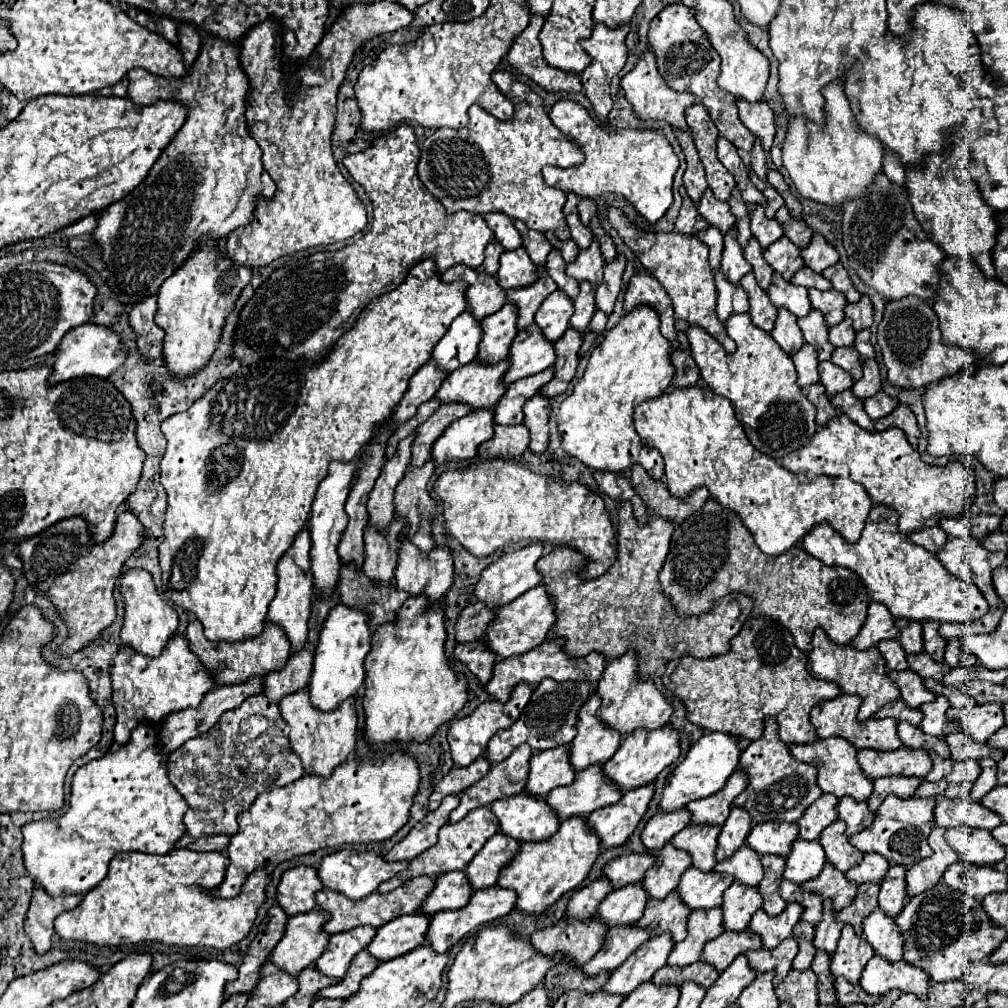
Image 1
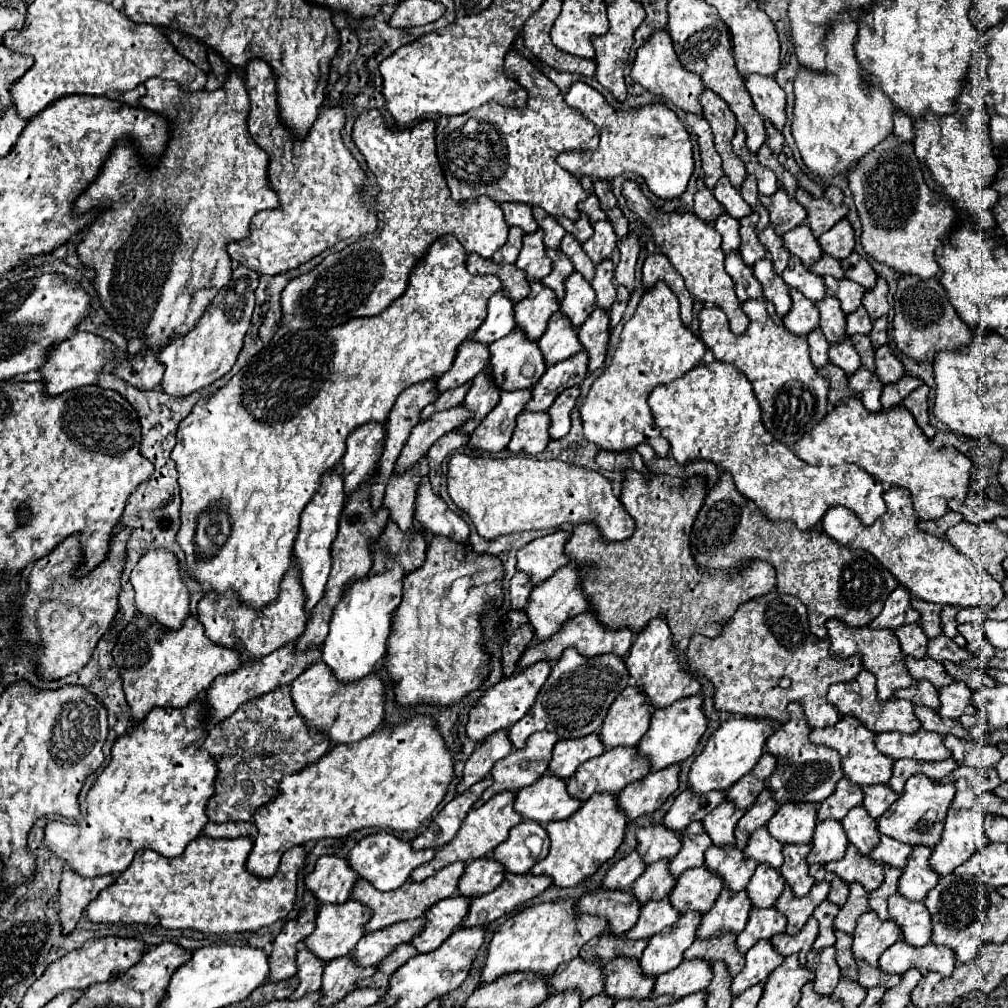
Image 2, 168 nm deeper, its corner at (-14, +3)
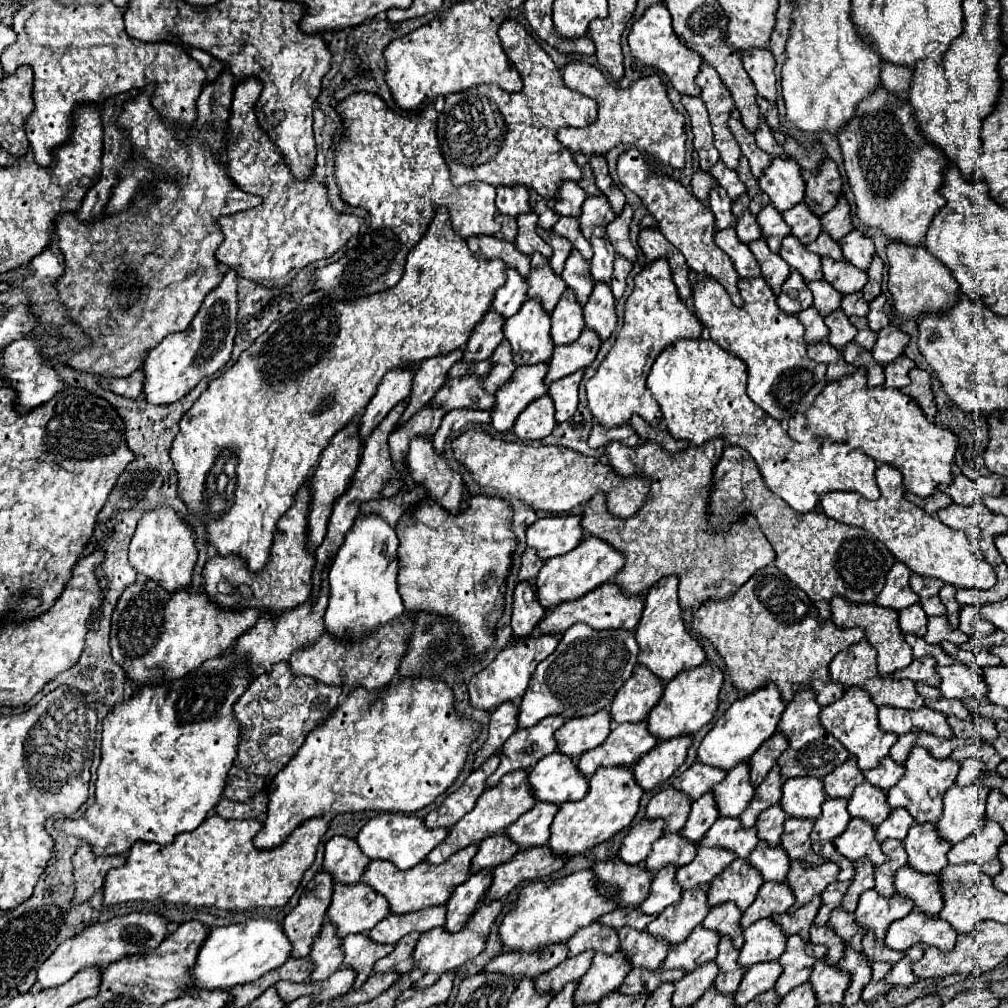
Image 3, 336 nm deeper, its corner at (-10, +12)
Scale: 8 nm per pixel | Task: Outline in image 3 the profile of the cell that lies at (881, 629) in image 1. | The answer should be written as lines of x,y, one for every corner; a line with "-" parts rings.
896,562
892,566
892,570
888,572
888,578
886,578
886,586
884,590
880,592
880,596
876,598
876,604
882,606
882,608
892,608
892,610
904,610
912,604
918,602
918,596
910,590
910,584
908,584
908,578
910,578
910,570

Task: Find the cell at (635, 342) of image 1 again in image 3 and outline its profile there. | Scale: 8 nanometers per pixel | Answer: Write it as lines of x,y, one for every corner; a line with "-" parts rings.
656,260
634,278
634,292
624,306
624,324
616,342
596,374
586,382
588,410
604,428
618,428
638,412
640,396
646,390
646,376
656,356
682,338
700,338
702,324
680,300
666,260

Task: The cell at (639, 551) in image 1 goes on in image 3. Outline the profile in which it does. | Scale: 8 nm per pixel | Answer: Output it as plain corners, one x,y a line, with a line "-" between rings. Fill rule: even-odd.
714,438
702,446
690,446
686,452
676,456
670,456
658,448
658,444
650,442
638,448
626,448
618,442
606,446
610,466
620,478
646,476
650,480
646,502
630,520
610,516
602,494
596,494
582,512
584,534
606,540
606,544
626,556
624,568
620,568
614,578
614,584
618,584
626,596
646,596
658,580
676,576
680,580
680,608
694,610
708,600
730,598
760,568
774,562
776,554
752,516
746,516
734,528
726,530
726,536
710,530
704,532
712,470
720,460
722,450
724,442
720,438
-
704,450
714,450
714,458

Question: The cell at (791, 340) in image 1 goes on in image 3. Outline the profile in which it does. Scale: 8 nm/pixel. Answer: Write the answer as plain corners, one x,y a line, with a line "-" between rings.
792,272
788,280
782,284
782,292
778,296
778,306
786,314
798,314
812,306
812,296
798,272

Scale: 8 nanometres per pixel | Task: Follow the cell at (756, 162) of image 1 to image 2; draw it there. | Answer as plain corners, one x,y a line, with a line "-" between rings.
766,121
766,133
768,133
768,145
770,145
770,149
772,149
774,153
780,153
782,147
784,147
784,137
782,137
782,133
780,133
770,121

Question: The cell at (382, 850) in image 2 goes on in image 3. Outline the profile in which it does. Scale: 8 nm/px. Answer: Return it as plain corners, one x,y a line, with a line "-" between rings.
378,814
370,822
364,824
364,828
358,832
356,842
360,850
370,858
370,860
388,860
392,862
398,870
408,870
422,862
444,838
448,830
436,828
436,830
426,830
424,820
418,816
406,816
406,814

